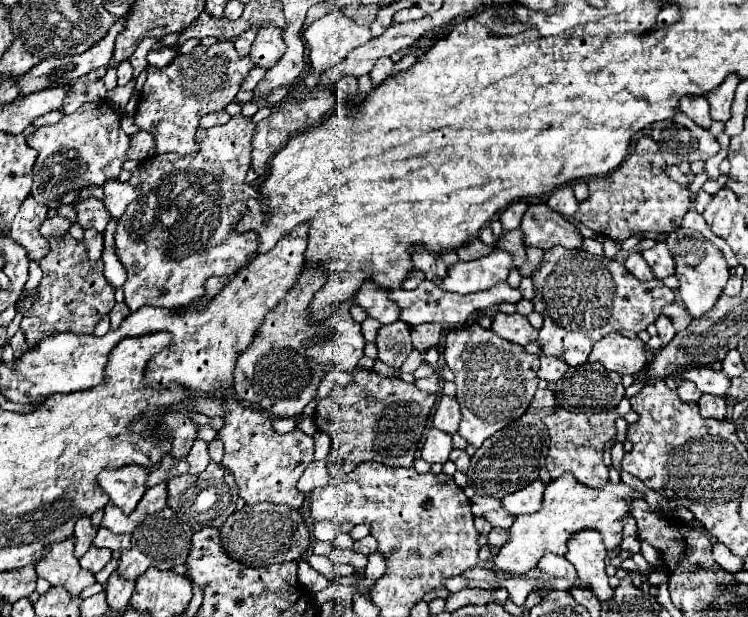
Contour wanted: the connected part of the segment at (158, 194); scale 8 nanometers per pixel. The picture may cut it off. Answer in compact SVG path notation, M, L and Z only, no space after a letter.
M243 115L231 117L229 123L197 129L195 141L199 151L195 155L179 157L177 153L153 155L141 161L133 171L129 185L139 189L139 197L127 205L123 217L115 229L115 253L127 269L127 281L123 283L125 303L131 311L143 305L153 307L181 307L203 297L209 277L229 277L243 269L247 261L257 253L259 235L255 231L239 233L237 223L247 215L247 201L257 199L259 191L245 183L245 173L251 161L251 135L255 123Z

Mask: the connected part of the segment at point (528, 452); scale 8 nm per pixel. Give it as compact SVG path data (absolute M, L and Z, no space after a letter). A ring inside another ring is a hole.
M537 389L535 399L531 401L527 413L519 417L519 421L513 421L507 425L507 429L501 429L491 437L491 441L485 441L477 453L471 457L471 467L467 471L469 485L475 489L477 495L487 495L501 499L509 493L515 493L523 487L527 487L531 481L539 477L539 471L545 465L545 457L549 451L547 445L547 427L543 425L543 417L547 417L557 407L555 397L549 389Z

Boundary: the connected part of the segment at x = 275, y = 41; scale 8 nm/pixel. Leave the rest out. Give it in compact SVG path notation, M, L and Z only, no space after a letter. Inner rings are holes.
M263 27L257 31L255 41L251 45L251 61L257 67L269 69L271 65L275 65L275 61L285 53L285 43L281 39L281 29L275 27Z

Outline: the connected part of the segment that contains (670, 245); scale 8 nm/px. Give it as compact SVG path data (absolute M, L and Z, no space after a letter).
M671 233L671 235L667 235L665 243L667 243L667 249L673 253L675 275L679 279L679 297L693 317L701 317L715 305L715 301L719 299L719 295L729 279L727 261L723 257L721 249L717 245L713 245L711 241L707 241L705 237L691 237L691 235L675 237L675 233Z

